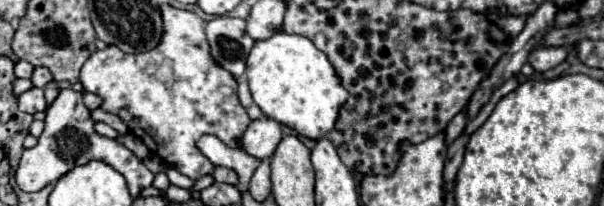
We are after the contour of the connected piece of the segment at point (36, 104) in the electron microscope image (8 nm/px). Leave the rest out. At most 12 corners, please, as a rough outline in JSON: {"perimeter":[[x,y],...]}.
{"perimeter":[[32,87],[18,97],[25,113],[46,109],[44,89]]}

